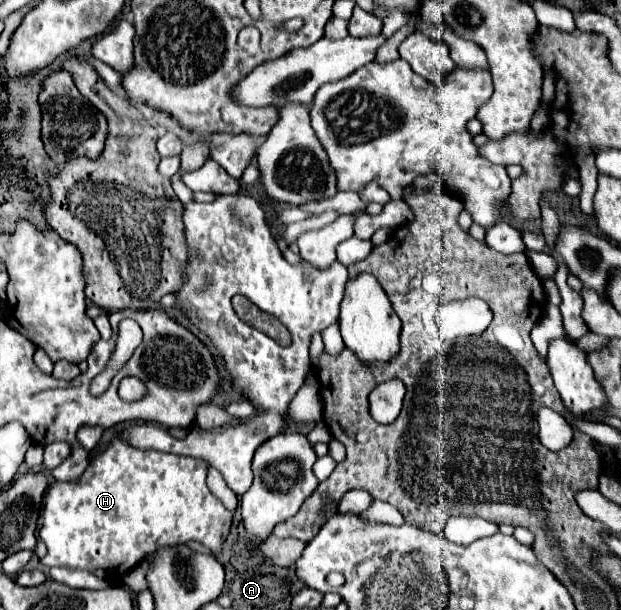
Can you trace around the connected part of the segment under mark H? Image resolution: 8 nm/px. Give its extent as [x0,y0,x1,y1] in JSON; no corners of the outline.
[39,436,233,584]

